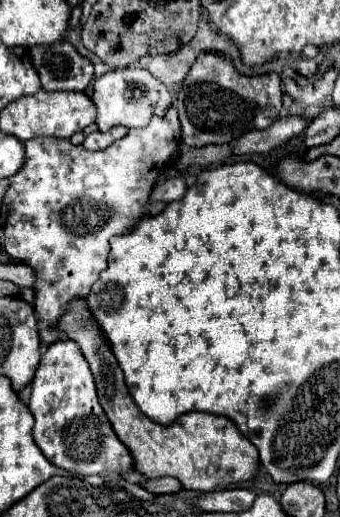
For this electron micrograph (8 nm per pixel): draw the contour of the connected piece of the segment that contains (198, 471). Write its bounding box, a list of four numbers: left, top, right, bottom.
[59,300,259,492]

